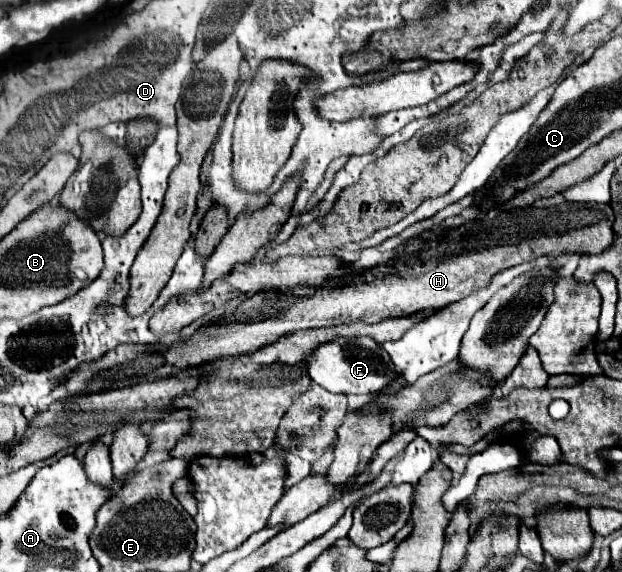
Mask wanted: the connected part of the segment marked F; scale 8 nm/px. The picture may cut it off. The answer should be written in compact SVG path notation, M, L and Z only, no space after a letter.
M336 338L332 342L318 344L306 358L308 376L322 388L336 394L374 394L388 386L396 378L396 368L388 356L372 338Z

